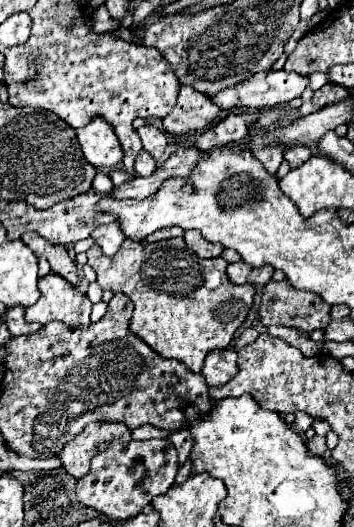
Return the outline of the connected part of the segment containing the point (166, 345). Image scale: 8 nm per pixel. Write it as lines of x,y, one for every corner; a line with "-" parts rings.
182,238
160,240
158,244
142,244
142,242
126,240
118,250
118,254
112,258
104,256
100,246
94,244
86,254
88,254
88,264
98,274
96,280
98,286
102,290
124,292
132,300
136,312
130,320
130,332
136,334
140,340
144,340
160,356
182,362
190,372
202,370
204,356
210,350
226,348
232,342
234,332
244,322
254,300
254,286
250,284
236,286
228,280
226,276
228,262
224,258
204,260
200,256
194,256
194,252
190,252
190,248

